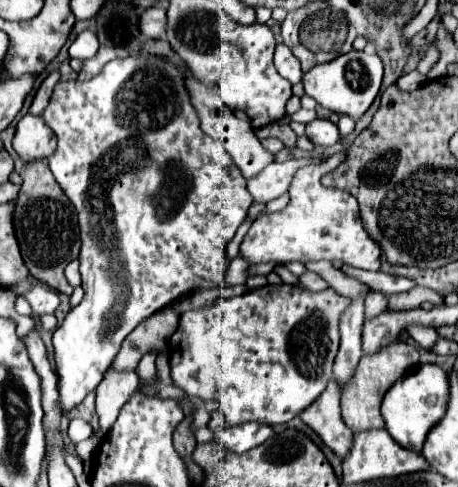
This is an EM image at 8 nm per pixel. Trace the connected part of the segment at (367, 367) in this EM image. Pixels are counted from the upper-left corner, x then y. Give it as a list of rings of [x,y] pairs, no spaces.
[[[393,342],[389,346],[385,346],[383,350],[375,352],[375,354],[365,354],[355,370],[353,380],[347,384],[347,388],[341,394],[341,416],[343,422],[353,430],[353,432],[361,432],[361,430],[373,430],[373,428],[383,428],[383,416],[381,416],[381,404],[383,404],[383,396],[387,394],[387,390],[405,376],[405,372],[409,370],[411,364],[419,364],[419,352],[417,348],[405,344],[405,342]]]

